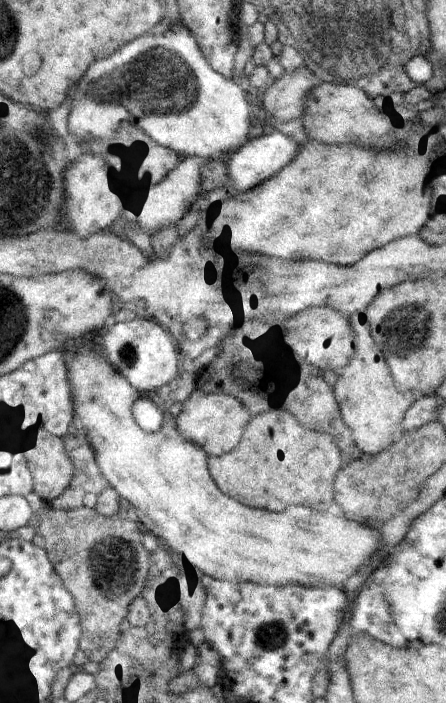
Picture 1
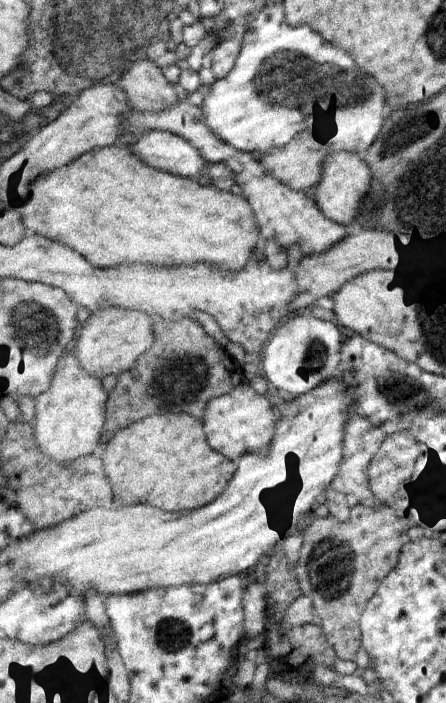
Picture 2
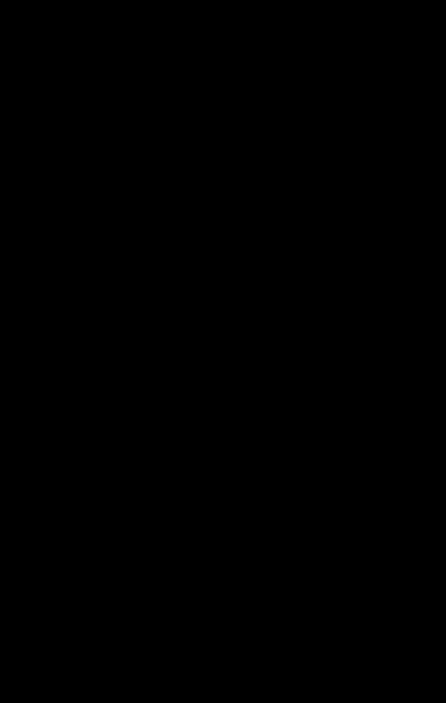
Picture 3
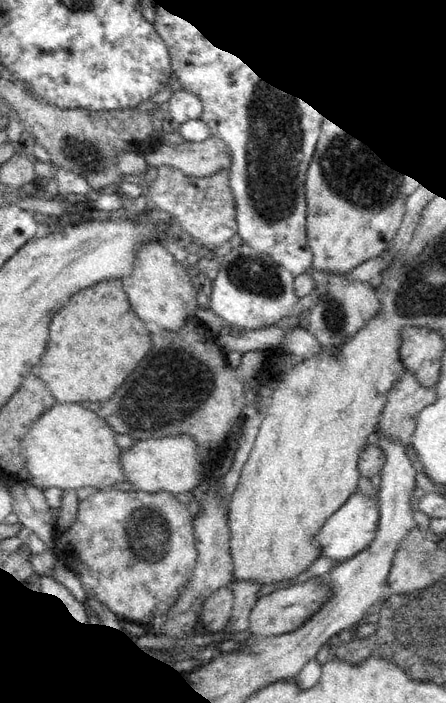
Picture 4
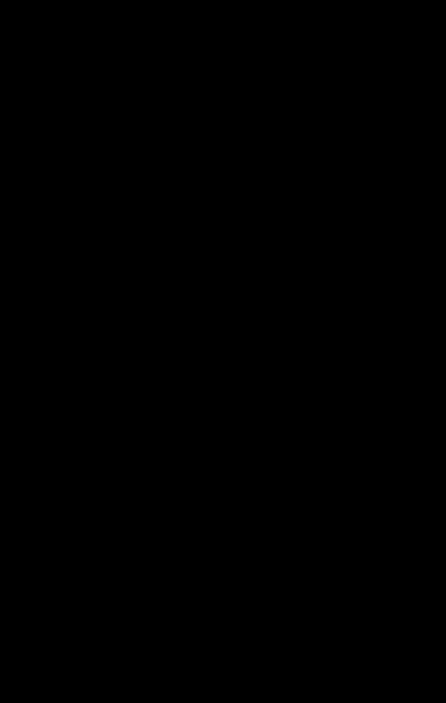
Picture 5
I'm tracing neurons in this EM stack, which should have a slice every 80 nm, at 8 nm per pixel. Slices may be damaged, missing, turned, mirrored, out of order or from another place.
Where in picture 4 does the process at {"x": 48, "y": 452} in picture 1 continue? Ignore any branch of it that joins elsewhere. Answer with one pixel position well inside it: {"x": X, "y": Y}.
{"x": 201, "y": 158}

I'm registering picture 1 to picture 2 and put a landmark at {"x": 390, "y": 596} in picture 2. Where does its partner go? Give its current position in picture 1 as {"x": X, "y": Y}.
{"x": 55, "y": 596}

